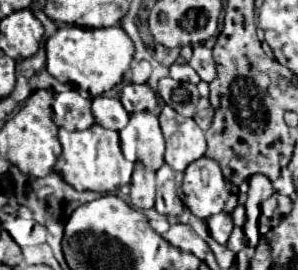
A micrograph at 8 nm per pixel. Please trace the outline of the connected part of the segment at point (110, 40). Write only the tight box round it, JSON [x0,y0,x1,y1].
[45,26,135,98]

